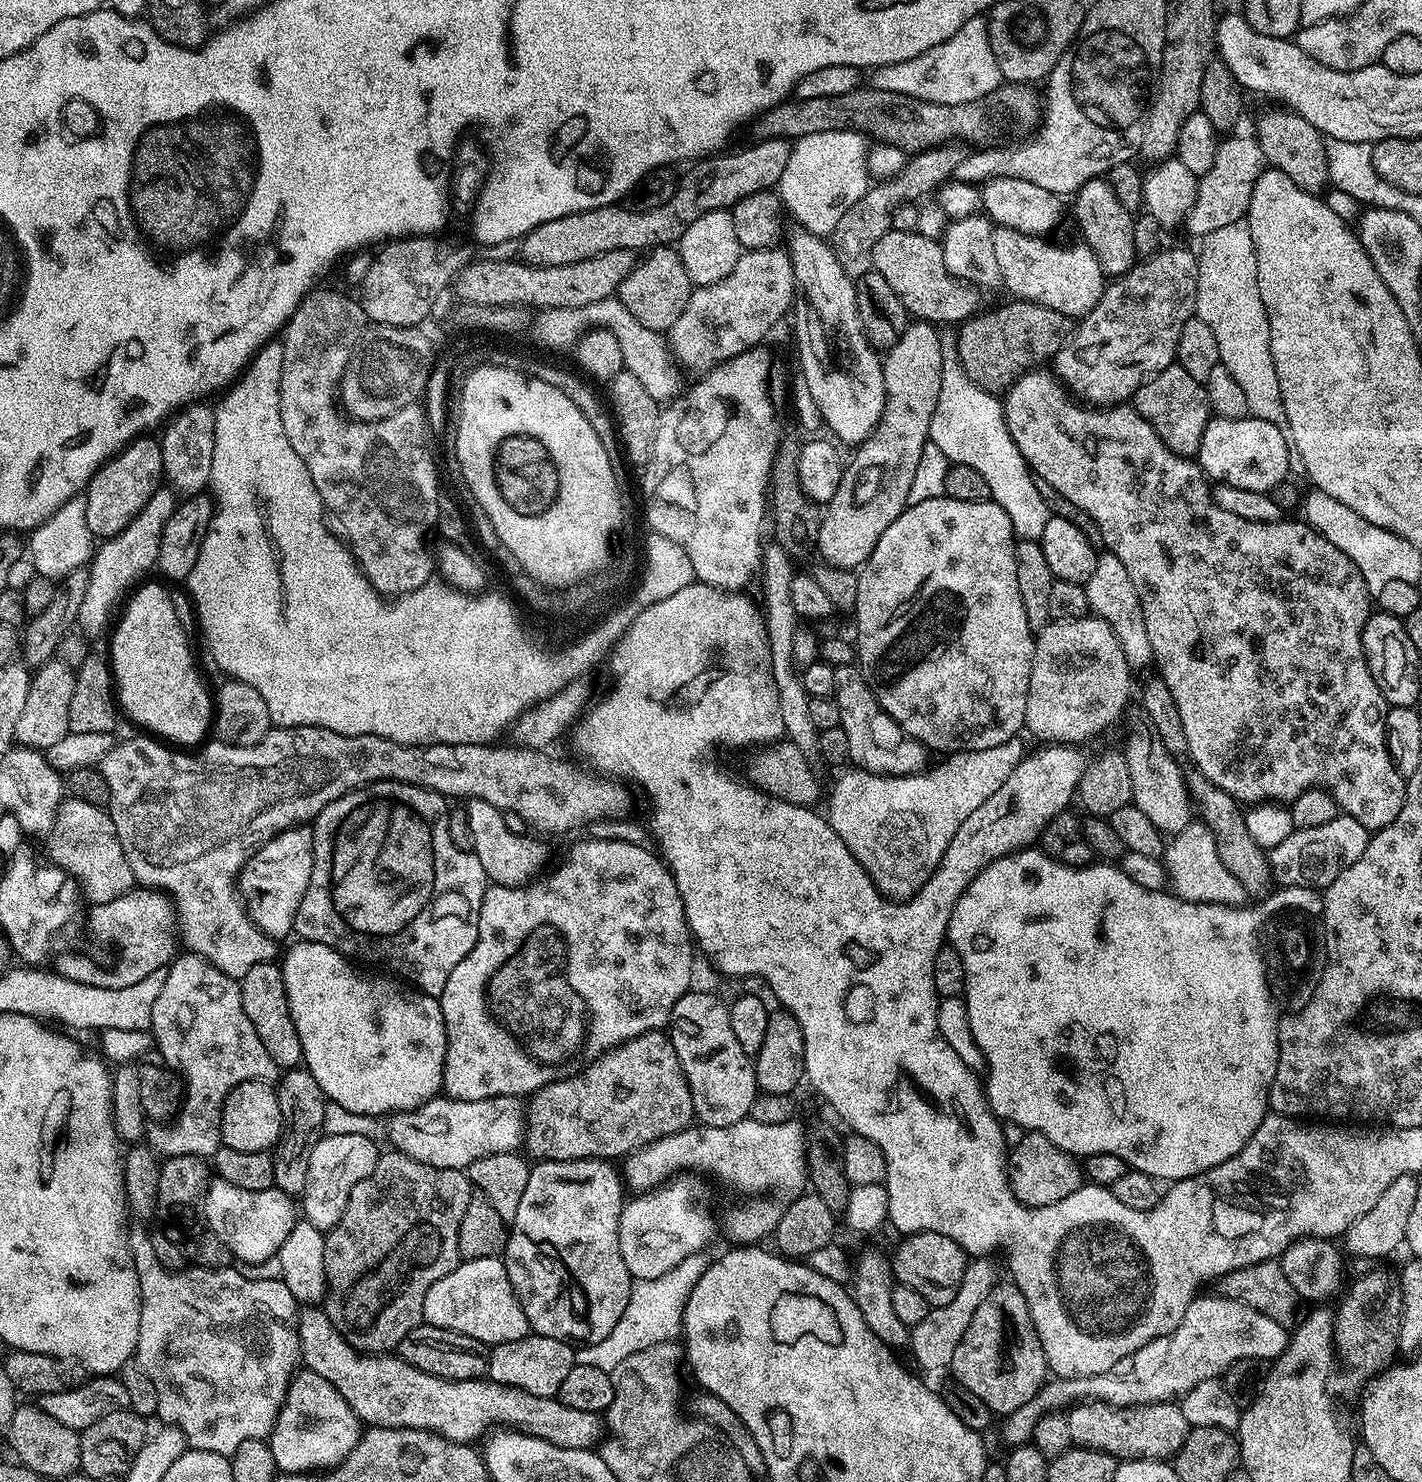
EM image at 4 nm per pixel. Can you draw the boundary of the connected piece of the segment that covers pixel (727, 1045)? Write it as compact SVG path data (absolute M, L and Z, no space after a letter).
M689 990L685 996L678 998L670 1021L670 1029L672 1028L670 1039L678 1054L678 1062L682 1066L686 1082L690 1086L690 1098L695 1119L701 1125L710 1128L734 1126L738 1122L749 1119L752 1103L757 1098L756 1066L753 1057L748 1056L746 1050L742 1050L742 1045L730 1026L728 1004L720 1001L712 992L696 991Z

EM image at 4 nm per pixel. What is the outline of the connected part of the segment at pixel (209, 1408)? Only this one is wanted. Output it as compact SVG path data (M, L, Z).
M129 1227L128 1245L134 1262L134 1270L138 1274L138 1286L140 1287L140 1325L138 1326L138 1346L136 1347L134 1360L135 1363L142 1366L142 1370L146 1370L146 1375L152 1379L154 1387L158 1389L156 1416L159 1419L164 1419L163 1423L165 1425L179 1428L181 1434L185 1436L188 1448L210 1450L214 1454L222 1454L229 1458L236 1453L238 1446L242 1446L242 1442L271 1437L272 1427L276 1424L280 1408L283 1406L288 1393L288 1383L292 1381L293 1375L301 1363L300 1340L296 1334L298 1305L296 1299L290 1294L288 1287L284 1285L283 1280L247 1280L242 1274L236 1272L235 1267L232 1266L218 1270L199 1266L185 1266L179 1270L164 1268L162 1262L158 1262L158 1254L154 1254L149 1229Z

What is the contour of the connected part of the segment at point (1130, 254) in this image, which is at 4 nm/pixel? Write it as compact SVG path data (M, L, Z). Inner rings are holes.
M1097 178L1086 182L1074 193L1074 201L1072 212L1076 215L1076 224L1080 227L1083 243L1087 244L1088 249L1094 254L1094 258L1098 258L1098 266L1102 266L1105 277L1115 278L1126 274L1133 266L1138 263L1138 255L1134 246L1134 216L1133 213L1126 210L1126 206L1122 206L1122 202L1118 202L1118 197L1114 194L1111 185L1107 179Z

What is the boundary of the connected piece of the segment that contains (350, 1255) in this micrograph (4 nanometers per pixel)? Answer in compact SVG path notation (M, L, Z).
M388 1150L381 1154L374 1170L354 1190L350 1190L350 1198L346 1202L346 1210L342 1210L342 1218L334 1227L328 1229L324 1237L324 1282L326 1291L322 1301L324 1312L330 1318L332 1325L344 1335L350 1347L360 1354L388 1354L399 1349L402 1338L410 1334L417 1326L424 1323L424 1303L426 1302L426 1290L438 1282L438 1278L446 1278L450 1270L454 1270L462 1263L462 1257L458 1250L458 1226L462 1222L462 1214L466 1214L466 1206L470 1206L474 1195L471 1180L467 1171L458 1168L439 1168L438 1166L426 1166L414 1158L395 1150Z

